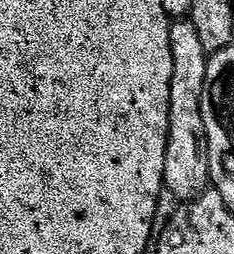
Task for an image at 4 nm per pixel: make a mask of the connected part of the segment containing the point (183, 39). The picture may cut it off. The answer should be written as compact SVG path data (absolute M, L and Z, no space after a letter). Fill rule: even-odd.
M178 20L173 23L171 55L174 56L174 74L171 76L171 124L163 178L165 191L169 195L172 194L176 198L175 201L185 202L203 194L211 181L205 120L201 111L209 55L190 20Z

